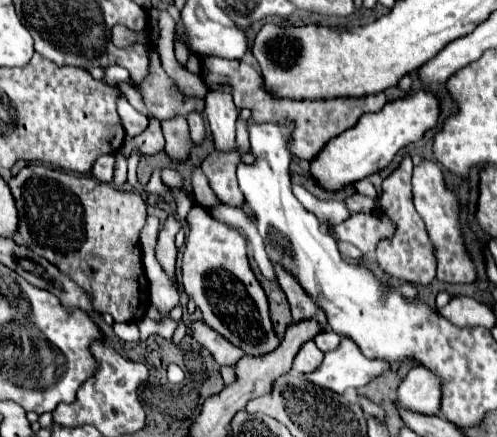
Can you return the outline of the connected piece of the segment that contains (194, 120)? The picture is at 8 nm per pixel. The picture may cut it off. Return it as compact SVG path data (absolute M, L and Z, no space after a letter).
M196 111L188 115L188 125L190 125L190 139L194 143L200 143L204 139L204 121L200 115L196 115Z

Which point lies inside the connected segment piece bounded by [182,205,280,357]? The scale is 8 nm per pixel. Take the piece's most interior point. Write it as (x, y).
(215, 269)

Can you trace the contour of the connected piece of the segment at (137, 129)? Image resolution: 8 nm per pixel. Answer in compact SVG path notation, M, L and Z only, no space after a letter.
M118 101L118 115L122 117L122 125L130 137L140 135L148 125L148 117L140 115L128 101Z

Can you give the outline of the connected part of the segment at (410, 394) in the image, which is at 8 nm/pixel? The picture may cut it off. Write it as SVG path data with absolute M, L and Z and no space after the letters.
M414 367L402 379L394 403L410 407L422 415L438 415L440 411L440 381L424 367Z

